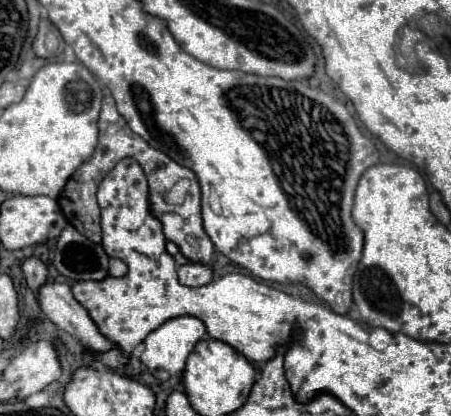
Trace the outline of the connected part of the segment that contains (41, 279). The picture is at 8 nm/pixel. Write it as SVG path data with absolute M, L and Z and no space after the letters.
M28 257L28 259L22 263L22 271L24 271L26 283L30 285L30 289L32 289L34 293L40 289L40 285L46 283L48 269L46 269L46 265L44 265L38 257Z

